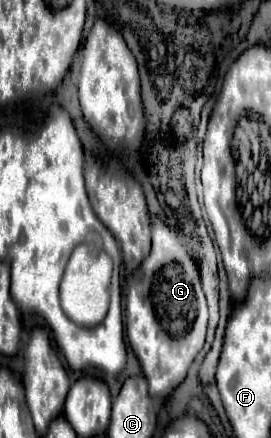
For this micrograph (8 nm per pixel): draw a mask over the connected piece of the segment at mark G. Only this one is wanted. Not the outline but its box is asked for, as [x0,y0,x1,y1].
[125,220,209,398]

